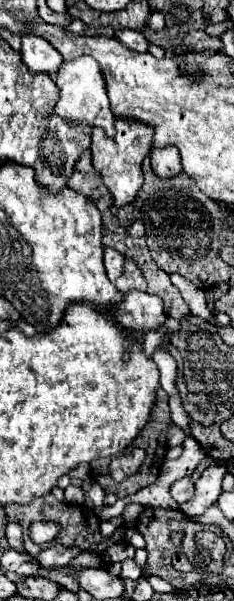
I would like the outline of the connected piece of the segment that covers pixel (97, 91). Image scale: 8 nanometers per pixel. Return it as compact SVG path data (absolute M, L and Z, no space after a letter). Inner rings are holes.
M81 56L77 60L65 60L61 68L57 70L57 76L53 76L55 84L61 88L59 102L55 104L55 112L71 122L87 122L89 126L101 126L107 136L115 136L115 116L109 110L109 98L105 92L105 82L101 80L101 68L97 60L91 56Z

